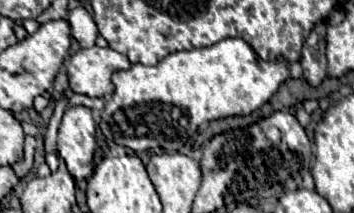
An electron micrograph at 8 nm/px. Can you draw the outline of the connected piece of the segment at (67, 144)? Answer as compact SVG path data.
M69 106L59 126L57 152L65 160L75 182L89 180L93 174L95 146L95 122L91 110L85 106Z

